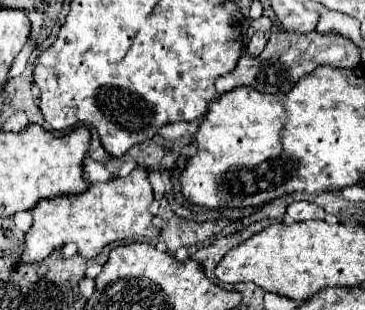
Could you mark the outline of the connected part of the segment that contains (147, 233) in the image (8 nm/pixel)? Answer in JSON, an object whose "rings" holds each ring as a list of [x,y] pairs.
{"rings":[[[137,166],[127,178],[111,178],[101,184],[91,184],[83,194],[61,194],[41,200],[33,208],[33,226],[25,234],[23,262],[41,262],[67,242],[75,242],[83,258],[95,258],[107,244],[119,240],[157,238],[161,232],[153,226],[153,214],[149,212],[155,198],[147,176],[149,168]]]}

